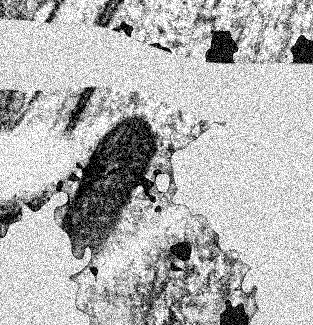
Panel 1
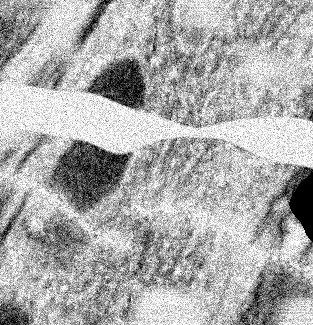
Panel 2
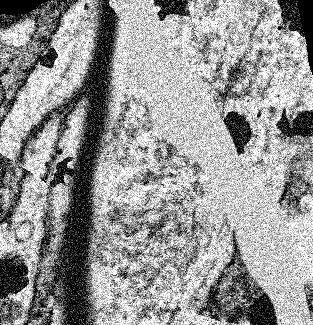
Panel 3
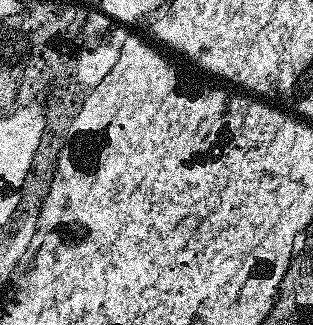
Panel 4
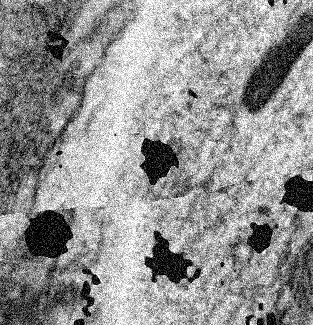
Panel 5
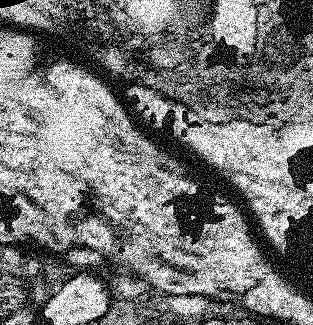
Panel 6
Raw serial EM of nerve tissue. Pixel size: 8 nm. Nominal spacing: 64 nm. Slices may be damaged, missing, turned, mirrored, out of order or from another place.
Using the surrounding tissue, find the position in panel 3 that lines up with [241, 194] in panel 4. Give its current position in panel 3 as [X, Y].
[138, 254]

